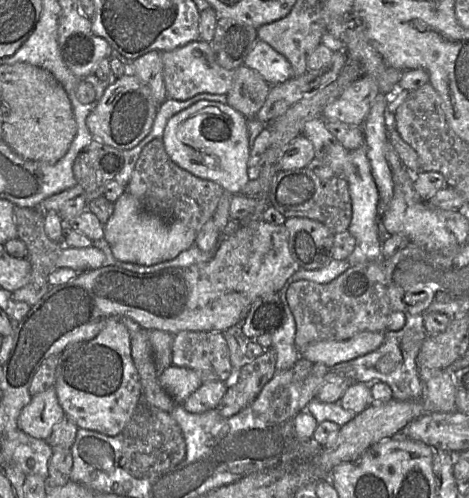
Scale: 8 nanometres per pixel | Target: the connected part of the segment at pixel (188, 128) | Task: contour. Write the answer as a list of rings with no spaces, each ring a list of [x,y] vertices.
[[[200,100],[172,116],[161,139],[167,154],[179,167],[199,178],[214,181],[226,192],[236,195],[250,180],[247,120],[228,104]]]

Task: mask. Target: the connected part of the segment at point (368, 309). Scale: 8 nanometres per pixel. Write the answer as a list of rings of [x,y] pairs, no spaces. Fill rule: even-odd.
[[[367,261],[350,266],[330,283],[319,284],[307,280],[292,283],[286,298],[295,318],[295,346],[299,353],[308,345],[318,341],[344,341],[364,331],[385,333],[402,329],[405,324],[405,315],[401,311],[393,310],[390,306],[385,272],[384,262]]]

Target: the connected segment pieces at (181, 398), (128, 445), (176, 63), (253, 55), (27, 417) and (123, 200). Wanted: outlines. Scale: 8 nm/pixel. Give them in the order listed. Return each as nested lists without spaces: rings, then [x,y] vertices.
[[[171,364],[159,375],[158,383],[177,404],[182,404],[202,381],[194,370]]]
[[[141,402],[122,430],[120,465],[135,478],[145,478],[180,463],[186,452],[185,439],[170,413]]]
[[[197,40],[162,53],[163,80],[168,99],[184,101],[201,93],[227,94],[233,84],[234,71],[221,67],[211,43]]]
[[[259,39],[246,56],[244,65],[259,73],[270,85],[293,78],[293,69],[287,58]]]
[[[53,385],[32,396],[18,416],[18,429],[34,438],[47,440],[64,415]]]
[[[128,190],[114,204],[114,212],[104,224],[104,237],[118,262],[149,266],[171,260],[195,244],[197,232],[193,228],[146,210],[141,201]]]

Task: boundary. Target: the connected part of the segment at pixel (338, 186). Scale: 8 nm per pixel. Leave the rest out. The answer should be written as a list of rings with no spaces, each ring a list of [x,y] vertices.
[[[307,167],[279,171],[270,189],[270,205],[286,219],[306,217],[324,224],[333,234],[348,230],[352,217],[348,182],[341,177],[320,179]]]

